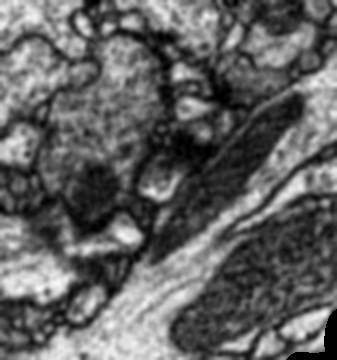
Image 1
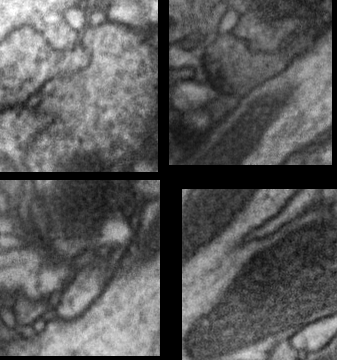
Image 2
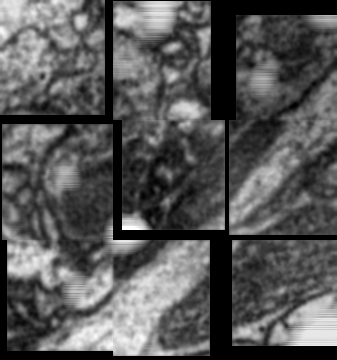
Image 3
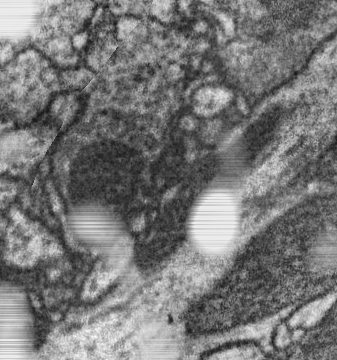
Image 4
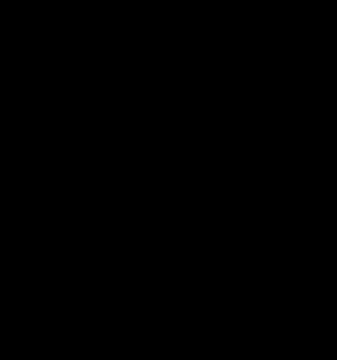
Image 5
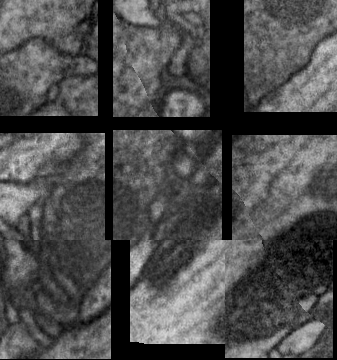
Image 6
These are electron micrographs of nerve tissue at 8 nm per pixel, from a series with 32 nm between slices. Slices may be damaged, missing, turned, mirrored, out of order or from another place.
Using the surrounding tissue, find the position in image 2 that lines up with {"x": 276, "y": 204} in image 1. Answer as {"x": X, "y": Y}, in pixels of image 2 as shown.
{"x": 289, "y": 212}

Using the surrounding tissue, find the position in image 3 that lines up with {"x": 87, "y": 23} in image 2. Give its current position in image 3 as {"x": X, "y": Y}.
{"x": 90, "y": 27}

